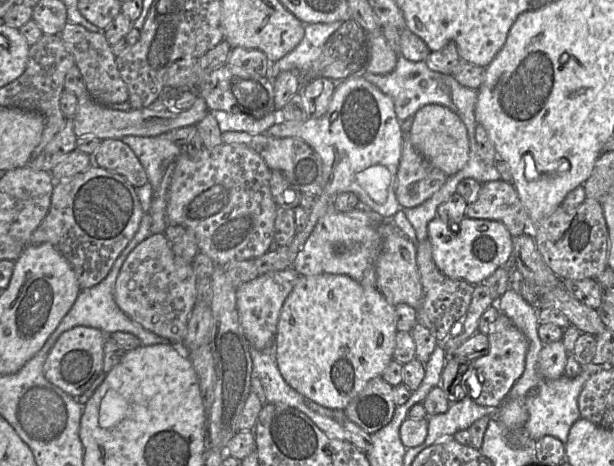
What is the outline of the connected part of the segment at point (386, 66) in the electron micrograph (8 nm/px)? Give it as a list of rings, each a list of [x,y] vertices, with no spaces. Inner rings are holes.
[[[382,31],[367,34],[369,59],[364,70],[378,75],[391,73],[396,67],[398,55],[389,46]]]

